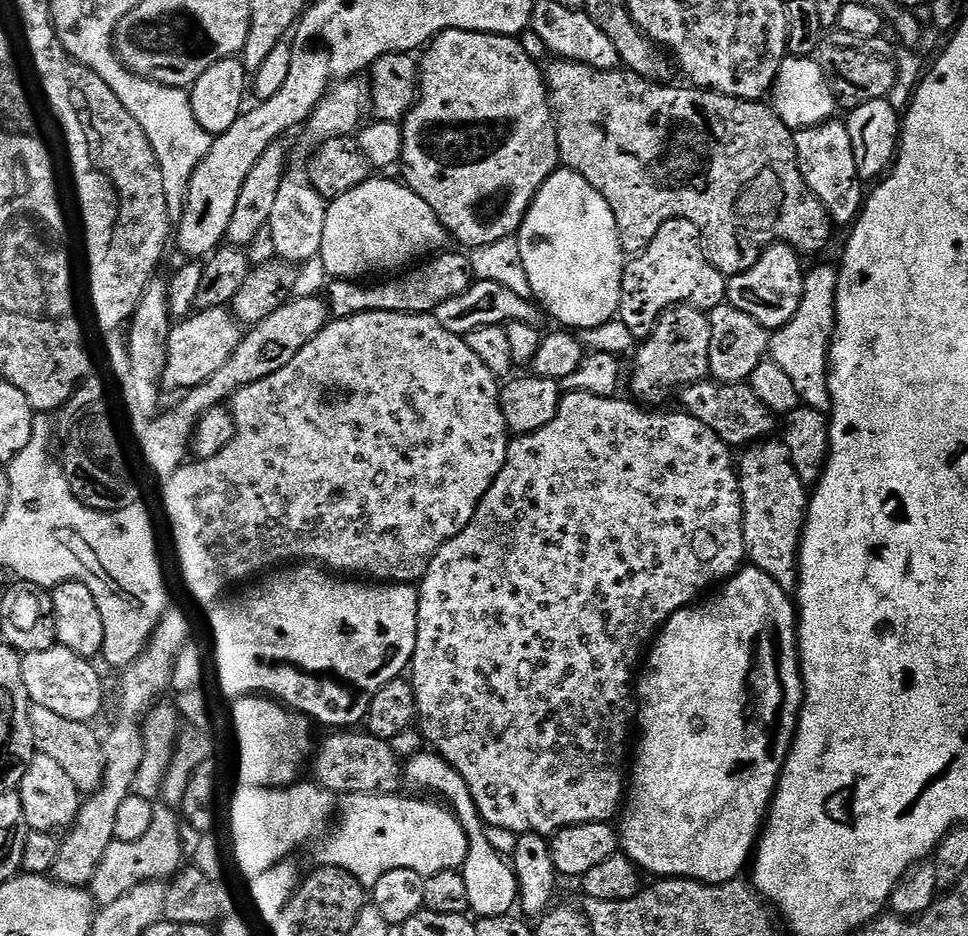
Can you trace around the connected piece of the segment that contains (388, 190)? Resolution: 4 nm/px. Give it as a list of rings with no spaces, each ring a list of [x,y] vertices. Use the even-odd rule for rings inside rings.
[[[373,178],[362,182],[362,186],[354,186],[354,190],[346,190],[346,194],[336,197],[329,203],[326,214],[326,234],[322,238],[324,247],[322,261],[324,260],[324,268],[329,272],[329,277],[345,280],[372,278],[375,277],[372,276],[375,272],[399,273],[439,253],[447,245],[444,243],[449,240],[450,235],[443,222],[430,205],[419,194],[412,191],[407,183],[395,184],[392,180]]]

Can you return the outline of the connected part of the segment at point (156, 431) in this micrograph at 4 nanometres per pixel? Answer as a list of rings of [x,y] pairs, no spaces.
[[[297,295],[289,300],[282,310],[274,310],[270,318],[261,324],[249,327],[243,335],[238,350],[230,354],[226,366],[218,370],[206,382],[196,388],[187,389],[185,400],[176,404],[173,412],[168,412],[164,417],[153,419],[150,427],[142,440],[142,456],[148,464],[161,476],[161,481],[171,479],[176,471],[189,463],[189,454],[194,448],[194,433],[197,425],[205,413],[212,408],[219,408],[225,402],[237,395],[241,388],[250,386],[262,378],[270,378],[270,374],[278,374],[282,366],[290,366],[294,358],[304,351],[304,347],[321,332],[330,322],[330,305],[327,299],[316,296]]]

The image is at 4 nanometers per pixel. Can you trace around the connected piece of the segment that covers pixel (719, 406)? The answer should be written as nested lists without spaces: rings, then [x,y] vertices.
[[[705,378],[685,387],[680,394],[683,411],[710,426],[710,430],[714,430],[714,434],[718,434],[729,446],[747,446],[757,440],[767,440],[775,433],[772,432],[775,428],[777,431],[777,417],[758,399],[758,394],[754,394],[751,383],[721,384],[719,380]]]

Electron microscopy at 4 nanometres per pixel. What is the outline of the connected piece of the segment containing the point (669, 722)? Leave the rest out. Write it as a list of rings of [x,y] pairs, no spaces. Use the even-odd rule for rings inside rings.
[[[755,566],[741,567],[735,576],[728,577],[721,588],[724,589],[713,600],[705,599],[695,606],[680,608],[664,623],[638,676],[638,747],[634,752],[634,767],[630,772],[630,791],[622,812],[624,825],[619,825],[618,831],[623,855],[629,856],[645,873],[653,872],[653,877],[656,878],[701,880],[703,884],[725,884],[728,880],[737,879],[744,863],[747,860],[749,863],[757,847],[758,837],[765,827],[766,817],[772,806],[772,797],[775,796],[780,776],[784,773],[784,763],[792,751],[794,728],[791,723],[788,725],[788,716],[784,711],[797,707],[797,697],[804,690],[798,651],[798,612],[794,607],[793,597],[784,592],[782,586],[778,586],[778,582],[770,578],[770,574]]]

